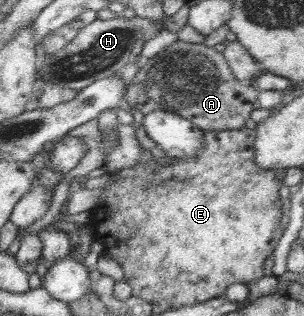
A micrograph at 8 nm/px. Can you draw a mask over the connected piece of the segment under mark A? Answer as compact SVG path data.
M175 42L165 50L161 50L154 58L141 57L139 71L129 84L124 99L132 108L143 114L154 110L166 110L181 115L193 122L202 131L240 130L245 127L253 110L253 102L257 102L258 90L253 85L239 81L230 70L223 53L204 44L189 44L189 42Z

